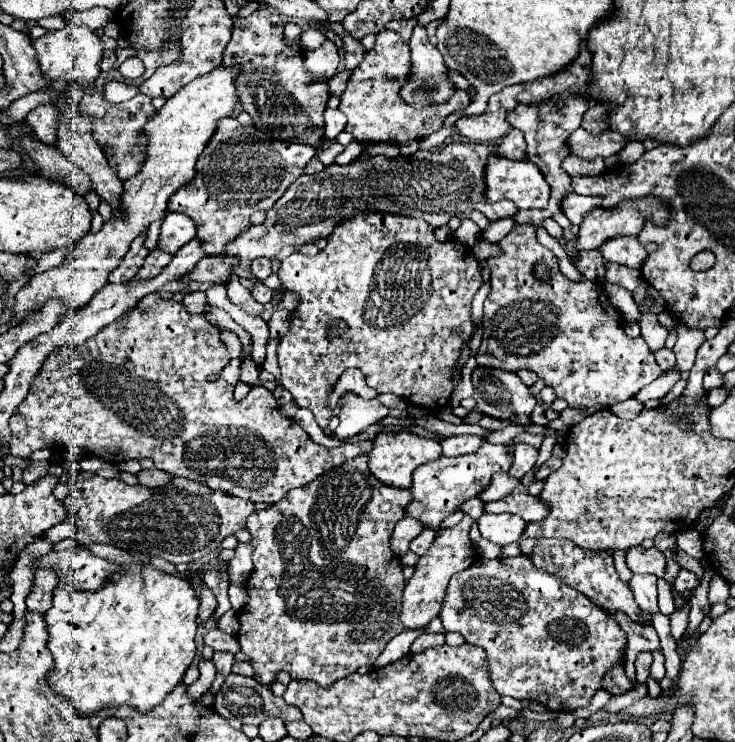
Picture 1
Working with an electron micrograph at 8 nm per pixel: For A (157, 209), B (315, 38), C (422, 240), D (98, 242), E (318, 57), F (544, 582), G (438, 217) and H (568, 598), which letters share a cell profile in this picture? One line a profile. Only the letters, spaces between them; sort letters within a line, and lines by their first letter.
A D
B
C
E
F H
G

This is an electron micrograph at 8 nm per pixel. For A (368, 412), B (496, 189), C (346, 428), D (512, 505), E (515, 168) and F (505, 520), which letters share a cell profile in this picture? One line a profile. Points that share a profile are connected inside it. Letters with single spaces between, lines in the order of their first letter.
A C
B E
D
F

